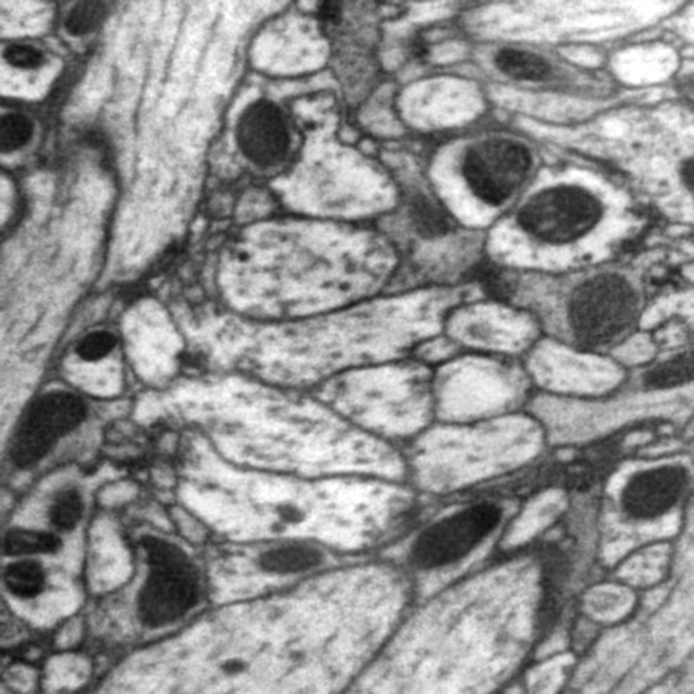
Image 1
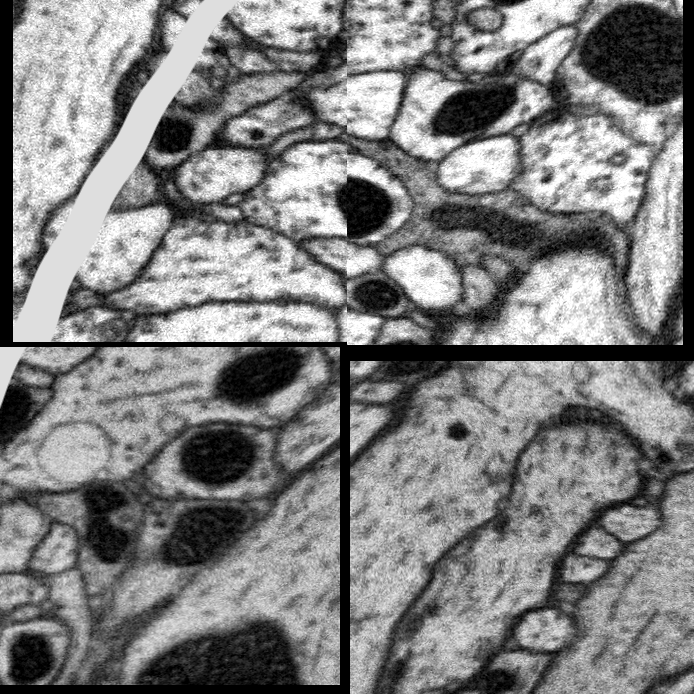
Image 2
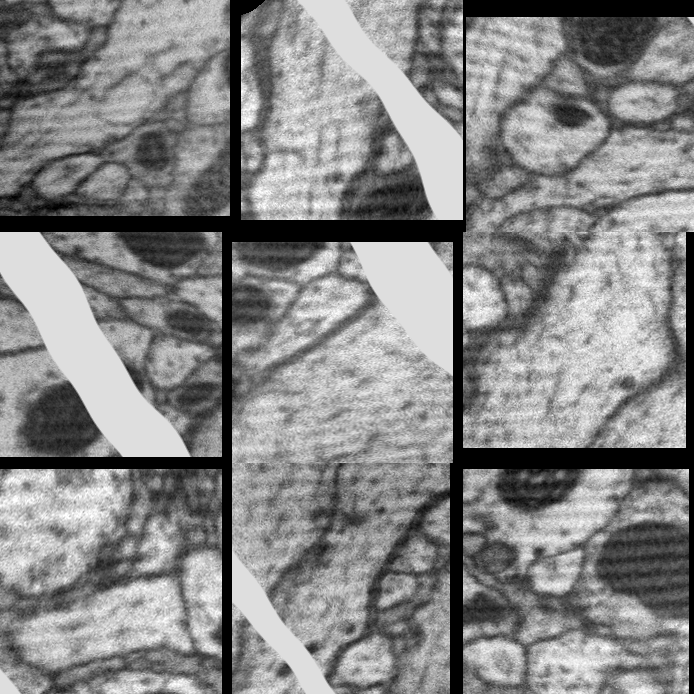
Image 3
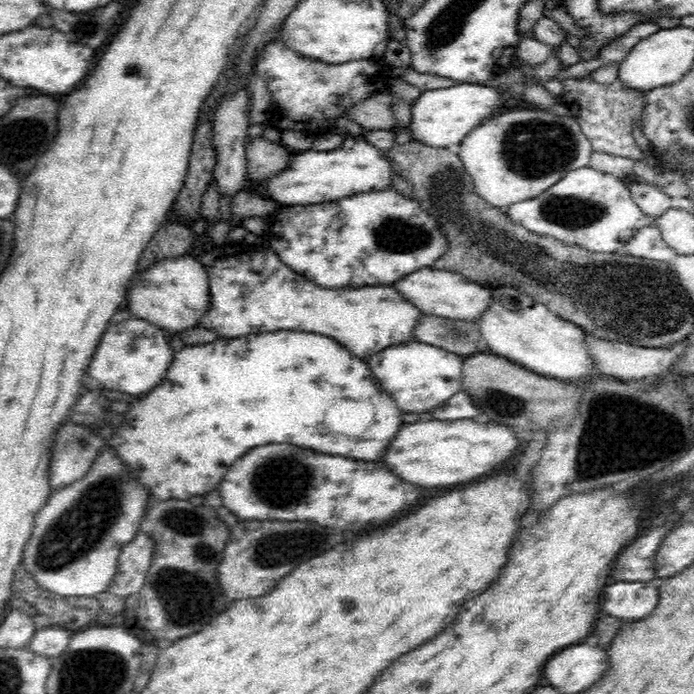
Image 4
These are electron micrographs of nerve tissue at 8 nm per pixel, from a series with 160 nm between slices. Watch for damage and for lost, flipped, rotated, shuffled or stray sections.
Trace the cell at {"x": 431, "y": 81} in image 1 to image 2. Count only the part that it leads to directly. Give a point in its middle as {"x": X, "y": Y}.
{"x": 365, "y": 106}

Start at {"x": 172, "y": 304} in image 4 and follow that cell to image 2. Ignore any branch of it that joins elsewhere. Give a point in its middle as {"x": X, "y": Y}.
{"x": 111, "y": 253}

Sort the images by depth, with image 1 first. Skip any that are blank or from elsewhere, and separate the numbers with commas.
1, 4, 2, 3

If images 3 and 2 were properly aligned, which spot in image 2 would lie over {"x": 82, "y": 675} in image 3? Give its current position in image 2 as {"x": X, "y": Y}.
{"x": 311, "y": 140}

